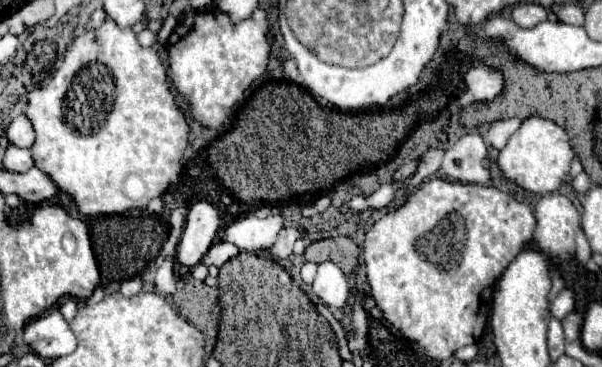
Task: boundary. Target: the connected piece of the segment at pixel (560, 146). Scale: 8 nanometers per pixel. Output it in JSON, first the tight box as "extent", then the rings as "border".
{"extent":[485,117,575,193],"border":[[[529,117],[521,123],[519,131],[515,131],[509,137],[507,145],[501,149],[501,153],[495,159],[485,157],[485,167],[497,165],[501,175],[507,181],[513,181],[515,185],[519,185],[527,191],[553,193],[563,183],[563,175],[567,173],[573,157],[575,157],[575,153],[569,145],[569,137],[563,127],[559,127],[557,123],[553,123],[549,119]]]}

